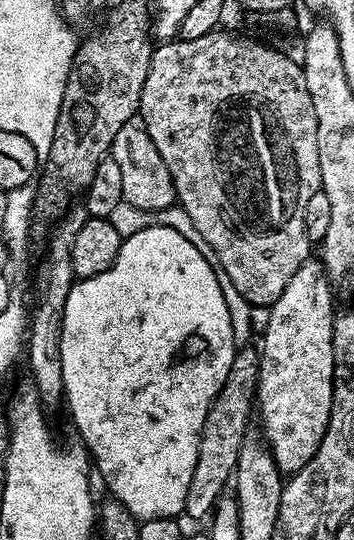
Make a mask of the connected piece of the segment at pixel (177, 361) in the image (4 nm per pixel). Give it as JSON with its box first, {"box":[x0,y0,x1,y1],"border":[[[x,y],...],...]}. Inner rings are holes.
{"box":[61,227,237,522],"border":[[[145,227],[136,234],[123,238],[117,259],[107,271],[91,278],[76,280],[69,291],[69,299],[65,299],[61,327],[61,371],[65,375],[65,409],[71,412],[71,421],[75,424],[80,439],[84,441],[82,444],[93,458],[94,468],[95,465],[99,468],[99,473],[107,484],[106,492],[116,497],[138,522],[162,517],[178,518],[184,512],[185,495],[189,495],[189,479],[193,479],[193,471],[197,467],[197,451],[203,424],[215,396],[219,394],[229,375],[229,367],[233,367],[233,359],[237,352],[235,325],[231,322],[232,306],[221,293],[221,286],[217,283],[215,274],[216,266],[209,257],[207,262],[206,256],[208,257],[208,254],[198,244],[185,239],[185,236],[173,227]]]}

